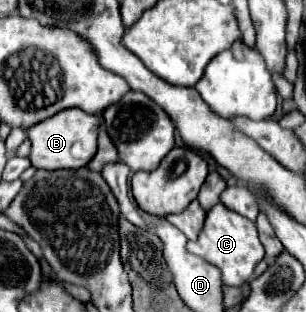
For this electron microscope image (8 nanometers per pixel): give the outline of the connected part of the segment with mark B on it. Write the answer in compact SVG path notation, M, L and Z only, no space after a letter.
M81 108L61 110L55 116L29 126L27 136L31 140L31 152L29 152L31 166L43 170L87 166L97 152L97 132L99 132L99 116L87 114Z

